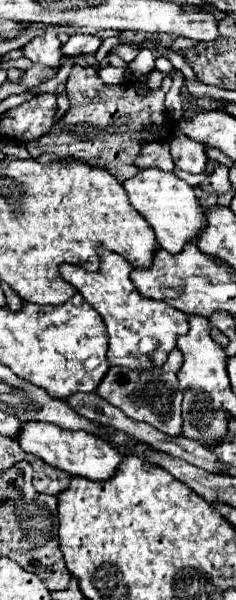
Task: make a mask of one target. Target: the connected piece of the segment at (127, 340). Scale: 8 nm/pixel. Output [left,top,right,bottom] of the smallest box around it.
[60,251,190,369]

